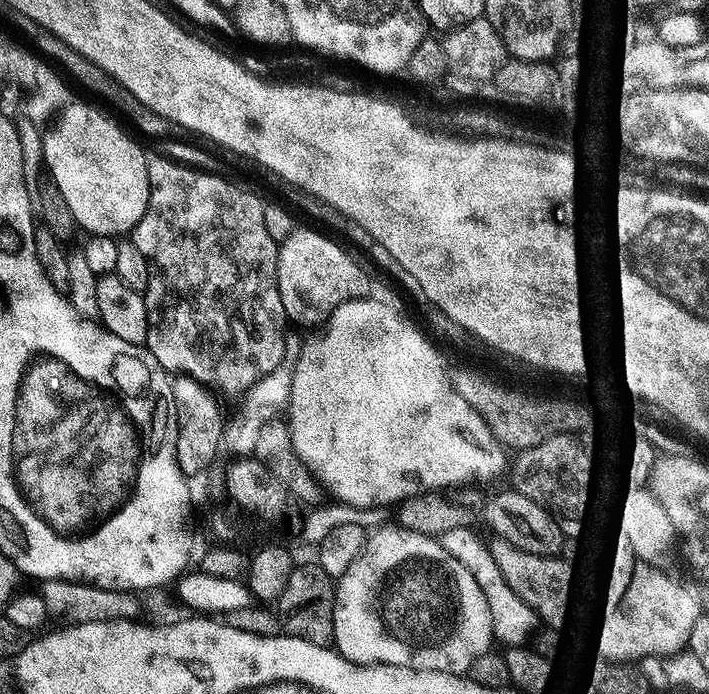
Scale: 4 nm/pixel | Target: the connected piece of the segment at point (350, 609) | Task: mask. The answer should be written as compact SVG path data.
M380 526L367 537L365 546L350 562L350 566L339 576L334 584L334 603L332 610L332 638L334 647L340 655L358 664L389 664L390 666L406 666L414 670L434 670L435 672L455 672L464 674L479 653L489 651L493 647L492 619L486 606L486 598L482 590L478 590L478 582L456 559L441 546L439 539L431 535L416 532L416 529L406 529L399 526Z

